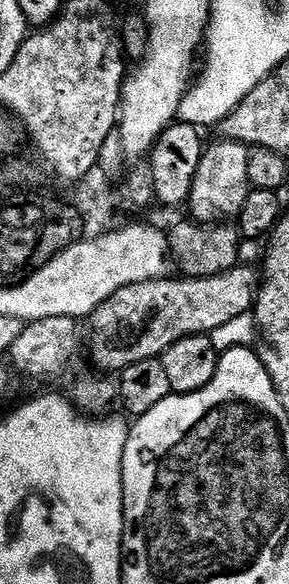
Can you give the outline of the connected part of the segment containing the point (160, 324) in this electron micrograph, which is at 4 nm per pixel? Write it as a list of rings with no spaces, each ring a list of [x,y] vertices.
[[[236,267],[210,277],[178,276],[178,281],[162,279],[148,281],[138,285],[128,285],[111,299],[107,299],[91,314],[93,330],[89,333],[89,349],[93,352],[93,361],[101,369],[116,369],[122,371],[141,360],[160,358],[177,341],[185,337],[195,337],[201,334],[210,335],[224,324],[231,323],[237,316],[248,314],[257,299],[259,288],[259,273],[253,269]]]

